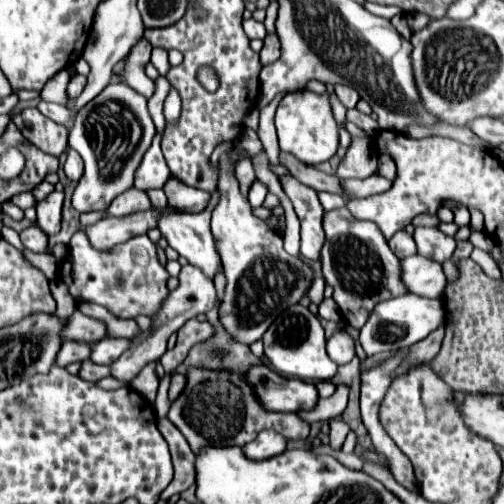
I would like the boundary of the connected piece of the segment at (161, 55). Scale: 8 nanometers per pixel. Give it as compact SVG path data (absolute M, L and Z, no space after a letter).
M152 49L152 65L160 71L160 75L166 75L170 71L170 63L168 63L168 53L164 49Z

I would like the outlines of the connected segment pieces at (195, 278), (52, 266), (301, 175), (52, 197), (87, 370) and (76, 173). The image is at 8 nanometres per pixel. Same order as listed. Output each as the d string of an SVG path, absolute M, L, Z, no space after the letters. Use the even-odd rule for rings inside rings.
M184 265L180 275L178 275L178 281L180 281L178 287L174 291L170 291L170 295L164 299L158 313L152 317L152 325L146 331L140 331L136 337L132 337L130 339L130 349L124 351L112 363L112 377L120 379L120 381L132 381L148 363L158 361L166 353L166 343L168 343L168 337L172 333L176 333L188 319L192 319L200 313L208 313L218 303L214 279L204 275L204 271L200 267Z
M24 249L22 255L24 255L24 259L26 259L32 267L40 269L48 279L54 279L54 277L56 277L56 273L58 273L58 261L56 261L50 253L32 253L32 251Z
M280 151L280 165L284 165L300 183L304 183L316 191L330 191L330 193L342 195L340 181L336 179L336 175L328 175L328 173L322 173L314 167L308 167L300 159L296 159L294 155L284 153L284 151Z
M52 191L46 199L36 205L38 225L46 235L56 235L60 231L60 215L62 215L62 191Z
M84 361L82 363L82 369L80 369L80 373L78 373L80 377L84 377L84 381L100 381L100 379L104 379L104 377L108 377L110 375L110 367L106 367L106 365L96 365L96 363L92 363L92 361Z
M68 149L68 159L64 163L64 171L66 171L66 177L72 181L78 181L82 177L82 171L84 171L82 157L74 149Z

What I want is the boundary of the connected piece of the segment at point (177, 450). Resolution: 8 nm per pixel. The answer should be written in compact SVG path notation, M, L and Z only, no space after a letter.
M160 419L158 429L170 445L174 465L174 479L160 495L162 501L168 501L172 495L182 493L196 483L196 455L192 453L188 441L184 441L184 435L168 419Z

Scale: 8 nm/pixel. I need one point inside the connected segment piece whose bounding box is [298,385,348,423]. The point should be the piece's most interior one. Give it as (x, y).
(327, 409)

